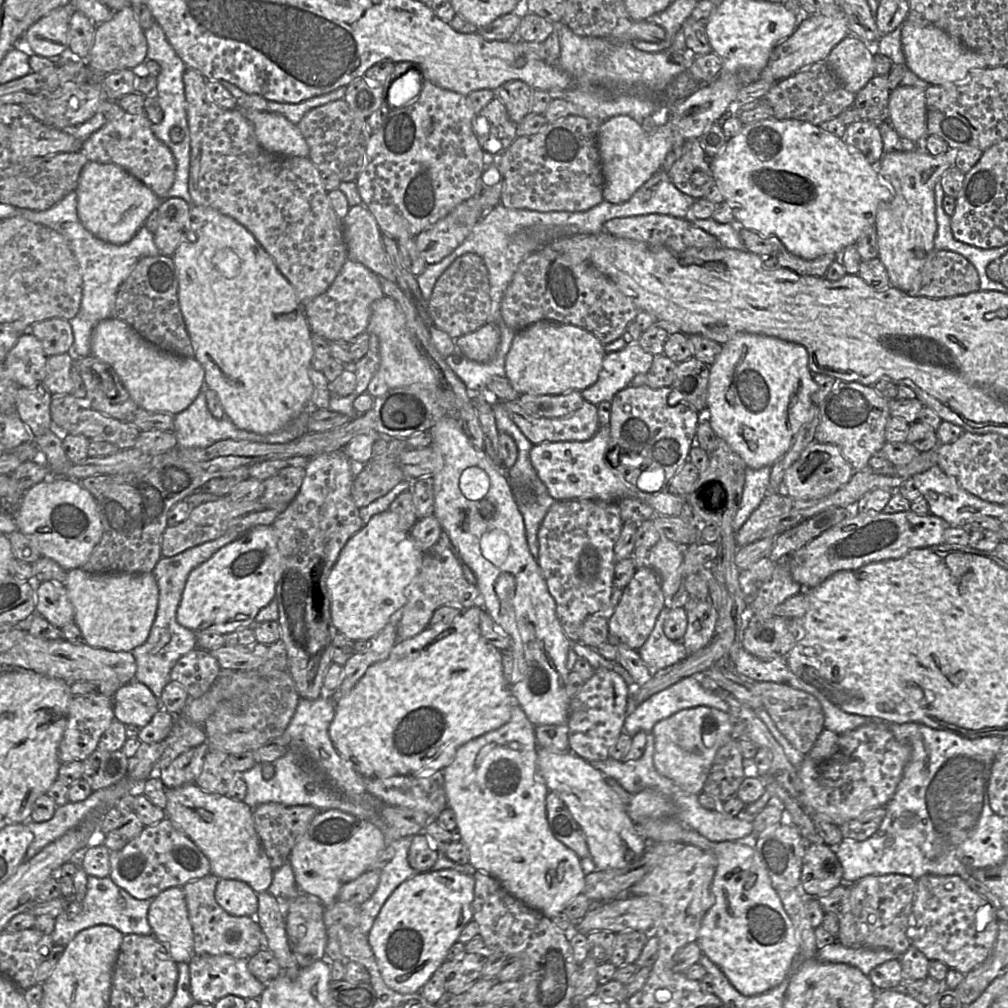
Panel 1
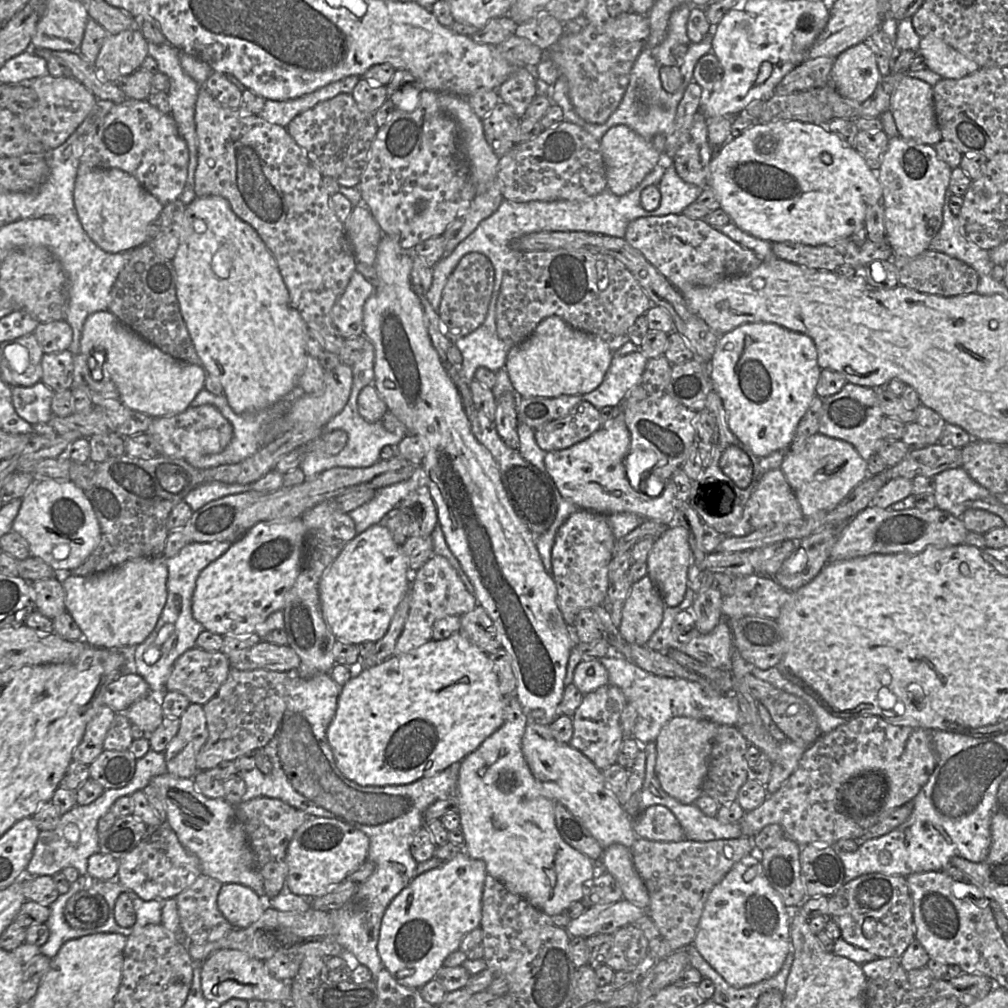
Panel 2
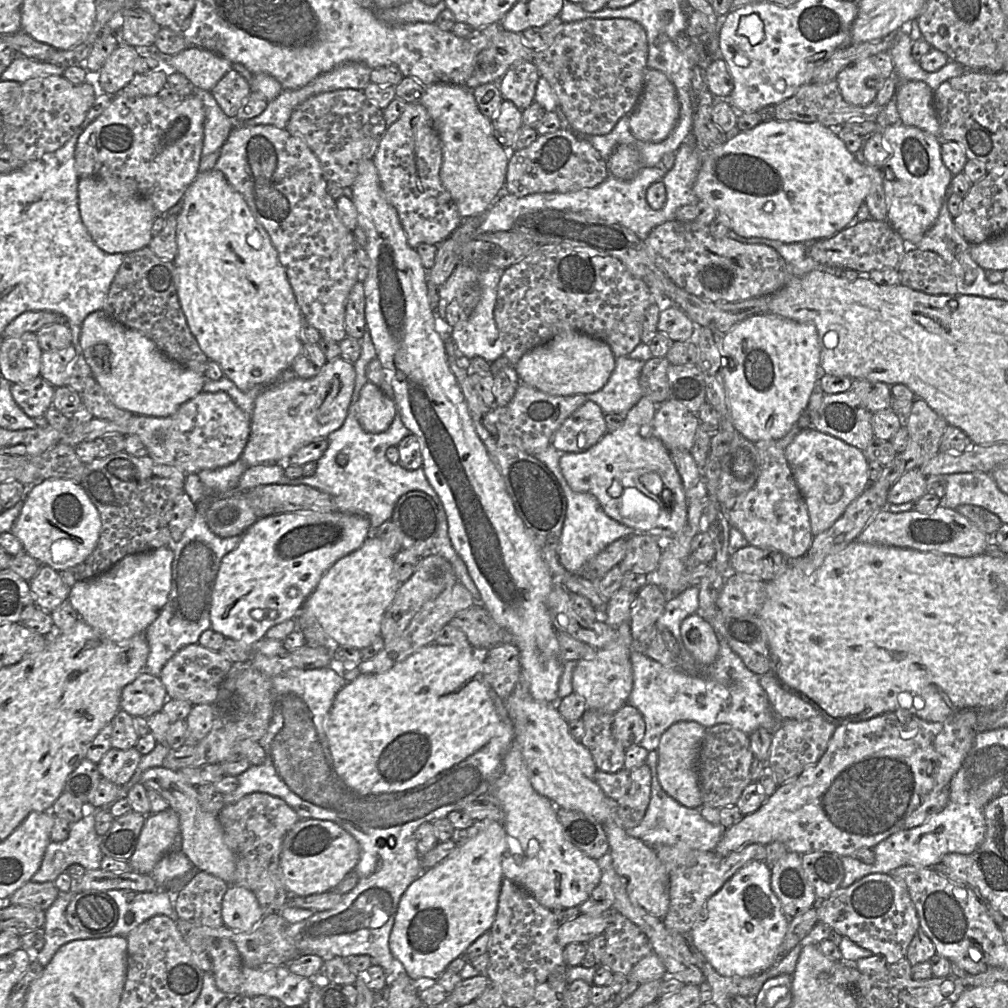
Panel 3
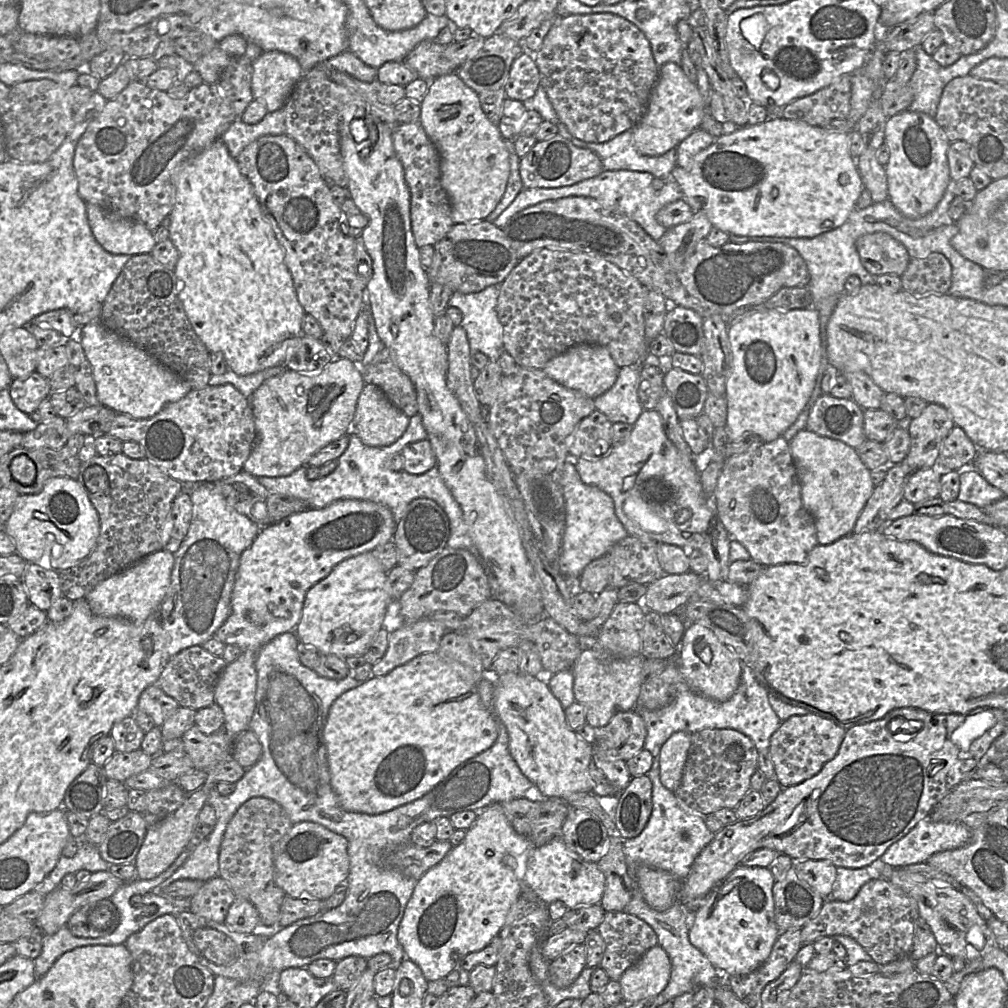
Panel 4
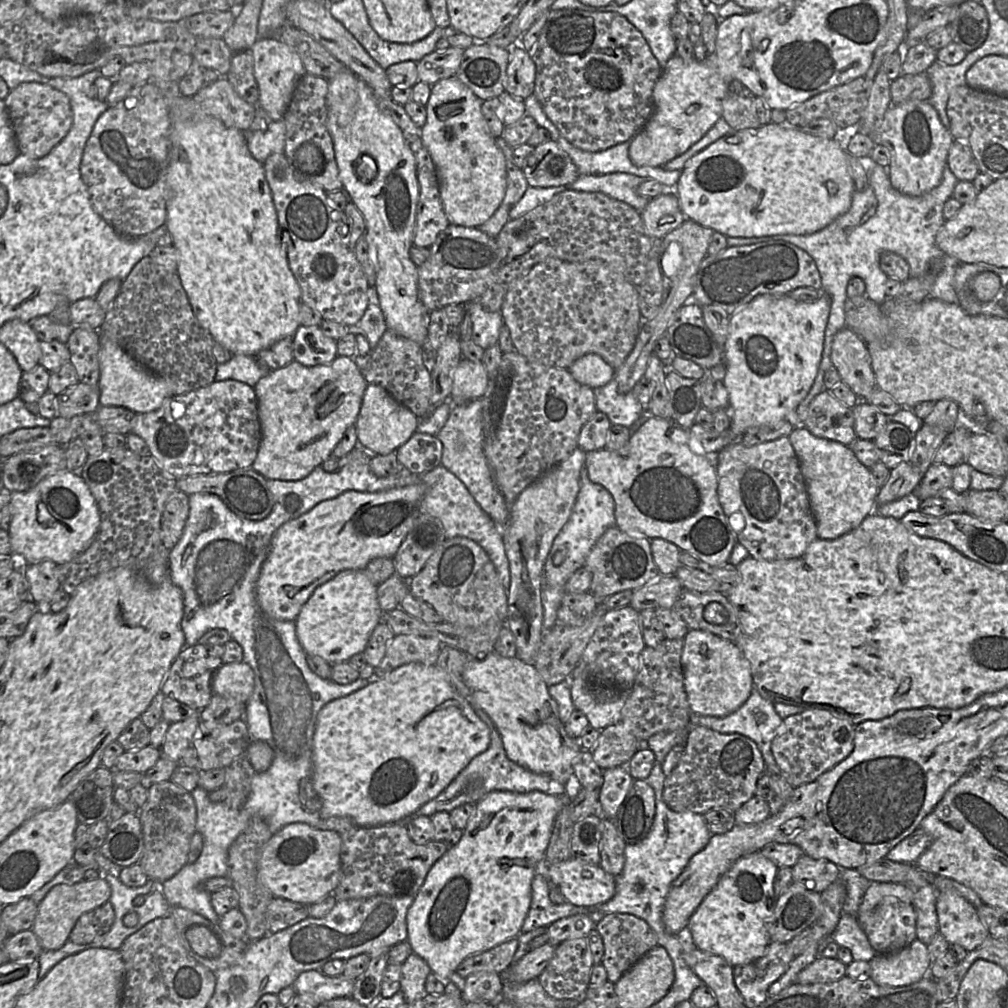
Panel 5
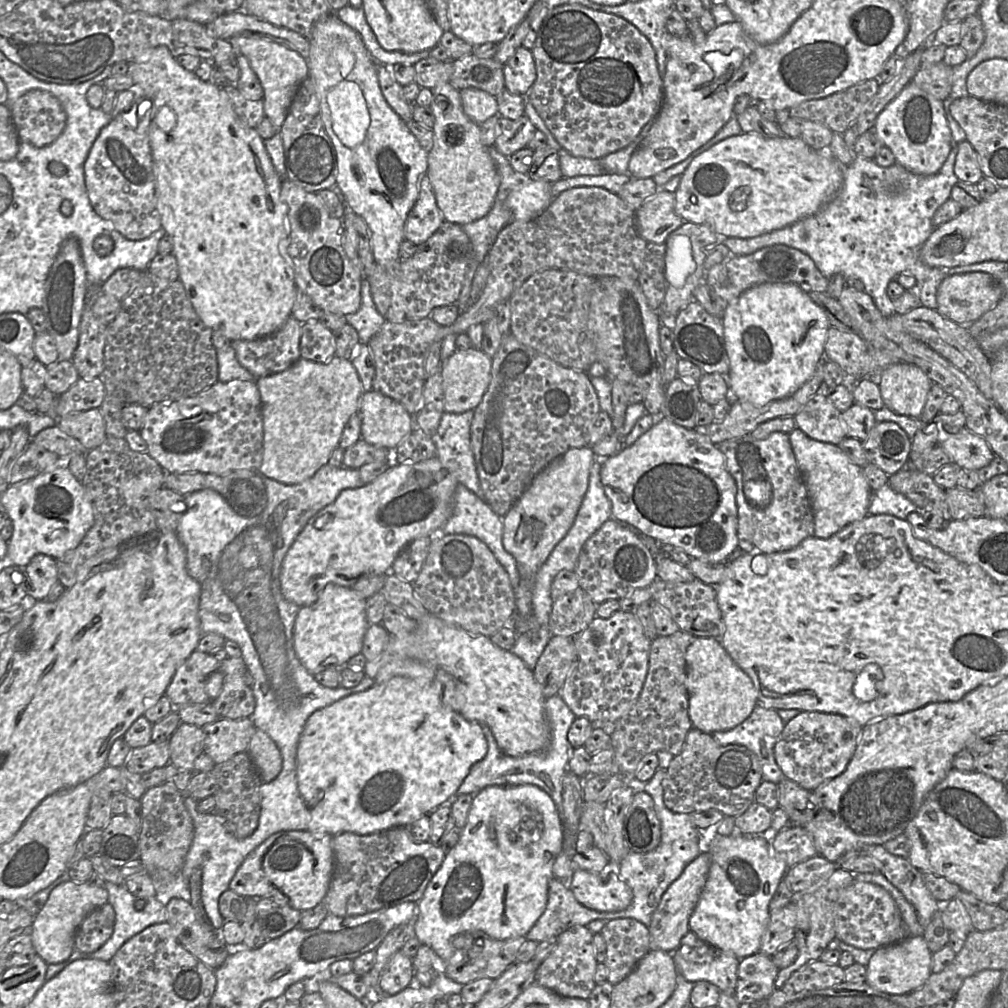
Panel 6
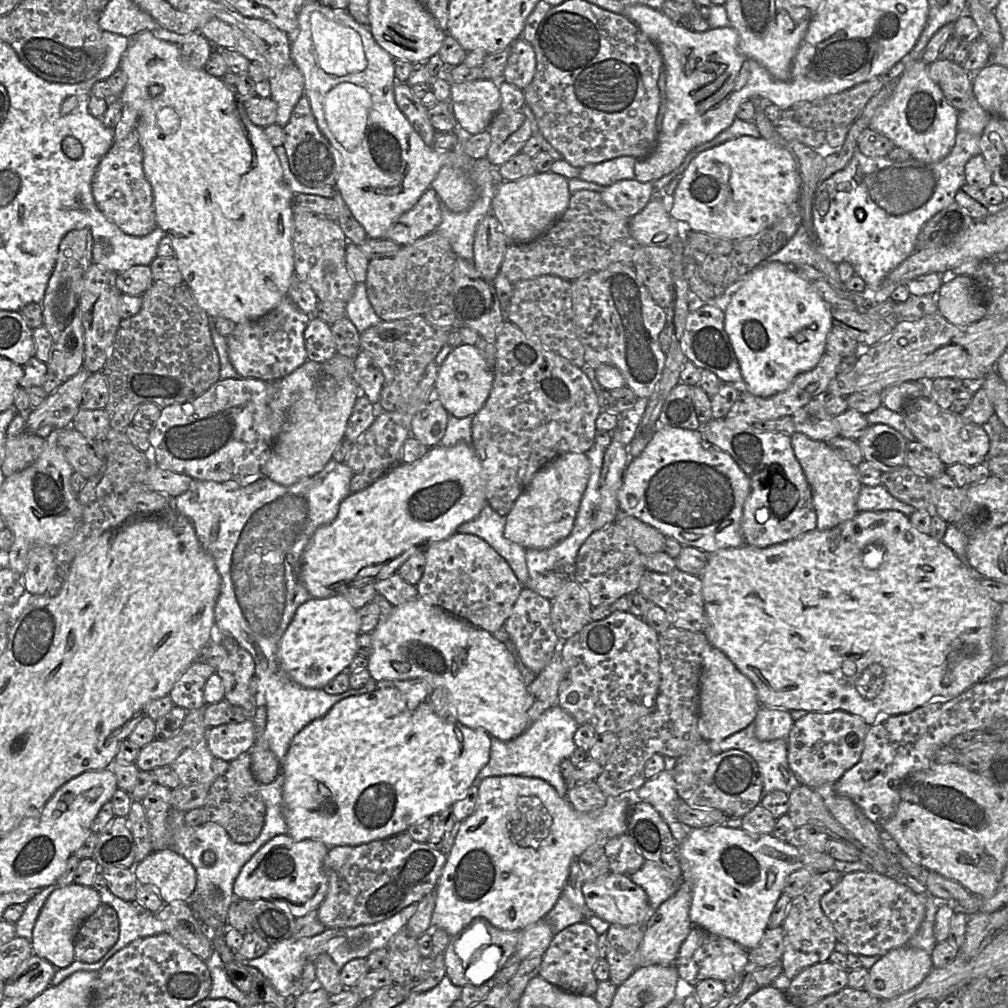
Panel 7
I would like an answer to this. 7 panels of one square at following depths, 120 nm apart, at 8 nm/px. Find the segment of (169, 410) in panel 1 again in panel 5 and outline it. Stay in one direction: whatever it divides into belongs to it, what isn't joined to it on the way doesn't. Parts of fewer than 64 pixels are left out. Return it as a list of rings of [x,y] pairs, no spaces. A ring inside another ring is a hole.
[[[107,337],[100,338],[100,405],[104,407],[124,407],[136,414],[158,410],[171,397],[169,386],[163,379],[153,374],[134,359],[120,345]]]

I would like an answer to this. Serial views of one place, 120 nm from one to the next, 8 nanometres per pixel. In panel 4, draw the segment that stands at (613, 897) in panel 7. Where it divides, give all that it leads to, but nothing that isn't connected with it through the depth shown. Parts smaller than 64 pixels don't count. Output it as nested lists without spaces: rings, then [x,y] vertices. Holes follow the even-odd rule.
[[[556,837],[541,846],[531,845],[523,883],[544,904],[559,900],[569,909],[600,904],[605,889],[605,877],[598,864],[582,859],[566,846],[561,837]]]

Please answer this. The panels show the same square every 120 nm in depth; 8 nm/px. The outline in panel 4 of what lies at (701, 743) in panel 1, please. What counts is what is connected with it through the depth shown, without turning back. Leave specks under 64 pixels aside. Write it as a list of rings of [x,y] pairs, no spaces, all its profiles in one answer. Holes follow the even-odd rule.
[[[679,731],[663,744],[659,754],[659,771],[662,785],[674,792],[680,785],[693,733]]]

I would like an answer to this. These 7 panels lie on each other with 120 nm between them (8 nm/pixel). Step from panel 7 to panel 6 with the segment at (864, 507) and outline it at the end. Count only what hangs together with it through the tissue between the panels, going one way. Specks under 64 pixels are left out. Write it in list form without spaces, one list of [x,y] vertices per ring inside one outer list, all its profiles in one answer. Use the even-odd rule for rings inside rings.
[[[885,484],[873,491],[868,512],[869,514],[890,514],[901,519],[919,510],[905,495],[895,491],[889,484]]]

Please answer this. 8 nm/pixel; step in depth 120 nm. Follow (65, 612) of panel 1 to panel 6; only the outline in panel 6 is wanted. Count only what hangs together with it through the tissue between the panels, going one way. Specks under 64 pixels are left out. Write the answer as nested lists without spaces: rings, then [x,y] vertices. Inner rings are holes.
[[[36,554],[25,566],[23,574],[26,593],[37,601],[45,600],[58,582],[56,559],[45,554]]]

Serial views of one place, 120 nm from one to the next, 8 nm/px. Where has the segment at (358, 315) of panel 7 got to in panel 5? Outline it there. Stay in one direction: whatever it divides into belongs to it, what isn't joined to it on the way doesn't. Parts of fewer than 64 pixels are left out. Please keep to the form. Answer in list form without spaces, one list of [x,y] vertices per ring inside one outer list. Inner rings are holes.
[[[375,286],[368,287],[367,296],[368,305],[362,318],[355,325],[348,327],[348,333],[364,335],[369,342],[372,354],[373,349],[386,331],[387,325]]]

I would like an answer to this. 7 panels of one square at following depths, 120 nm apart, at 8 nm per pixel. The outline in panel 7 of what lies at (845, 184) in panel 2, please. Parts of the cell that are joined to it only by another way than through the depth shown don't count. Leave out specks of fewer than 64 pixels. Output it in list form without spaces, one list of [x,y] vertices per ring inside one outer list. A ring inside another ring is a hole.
[[[741,136],[699,153],[681,175],[669,203],[670,215],[698,232],[732,241],[753,236],[771,226],[798,197],[801,176],[791,153],[760,137]]]

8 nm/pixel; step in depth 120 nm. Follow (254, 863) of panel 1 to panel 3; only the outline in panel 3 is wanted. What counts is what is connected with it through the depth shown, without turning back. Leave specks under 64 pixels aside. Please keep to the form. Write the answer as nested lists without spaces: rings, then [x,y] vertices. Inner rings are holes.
[[[153,767],[146,770],[141,775],[139,783],[143,784],[146,789],[158,792],[167,800],[170,809],[178,814],[182,837],[181,851],[189,858],[194,868],[216,876],[229,885],[235,885],[234,856],[224,841],[218,815],[213,815],[202,808],[197,787],[186,782],[180,772],[164,767]]]

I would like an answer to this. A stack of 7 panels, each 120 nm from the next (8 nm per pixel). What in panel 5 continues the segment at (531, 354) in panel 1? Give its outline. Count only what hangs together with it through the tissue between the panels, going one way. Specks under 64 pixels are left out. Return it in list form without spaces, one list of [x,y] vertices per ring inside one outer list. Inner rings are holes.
[[[589,353],[573,362],[568,371],[578,383],[595,389],[609,383],[616,369],[599,355]]]

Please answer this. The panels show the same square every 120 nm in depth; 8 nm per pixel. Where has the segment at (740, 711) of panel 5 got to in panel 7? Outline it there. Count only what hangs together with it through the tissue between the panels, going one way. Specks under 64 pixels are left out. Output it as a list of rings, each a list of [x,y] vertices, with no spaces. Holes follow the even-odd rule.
[[[754,722],[724,740],[710,740],[708,743],[714,754],[741,750],[755,760],[763,781],[761,799],[774,790],[780,790],[789,795],[796,787],[802,785],[788,765],[787,742],[783,739],[758,740]]]

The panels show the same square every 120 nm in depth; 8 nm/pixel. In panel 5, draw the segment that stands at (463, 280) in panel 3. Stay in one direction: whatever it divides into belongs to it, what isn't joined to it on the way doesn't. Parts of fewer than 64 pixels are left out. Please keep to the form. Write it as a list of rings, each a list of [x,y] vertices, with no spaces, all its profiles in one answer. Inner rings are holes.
[[[479,300],[464,303],[464,313],[469,312],[472,321],[472,336],[474,343],[487,349],[499,341],[503,317],[500,311],[488,312],[483,309]]]

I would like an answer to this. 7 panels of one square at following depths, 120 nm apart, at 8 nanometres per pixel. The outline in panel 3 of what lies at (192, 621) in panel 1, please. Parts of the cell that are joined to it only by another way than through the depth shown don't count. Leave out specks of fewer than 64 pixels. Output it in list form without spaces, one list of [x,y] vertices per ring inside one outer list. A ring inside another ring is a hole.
[[[295,512],[260,518],[242,534],[239,545],[220,564],[212,593],[211,629],[253,647],[273,626],[295,619],[320,579],[339,559],[360,548],[371,536],[370,522],[360,515]]]

